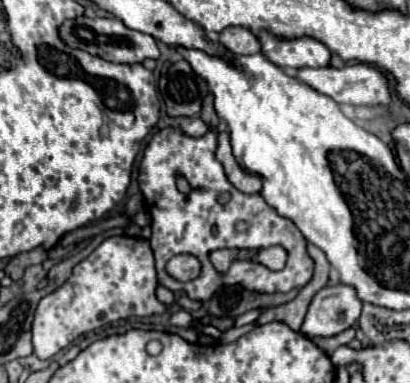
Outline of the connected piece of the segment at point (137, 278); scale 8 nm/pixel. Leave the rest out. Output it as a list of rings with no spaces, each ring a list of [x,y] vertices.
[[[125,234],[107,238],[73,268],[69,280],[61,288],[47,294],[39,302],[31,330],[37,358],[53,358],[75,338],[95,328],[101,328],[103,324],[129,316],[143,318],[153,314],[165,314],[167,306],[157,300],[155,288],[157,272],[149,242]]]

